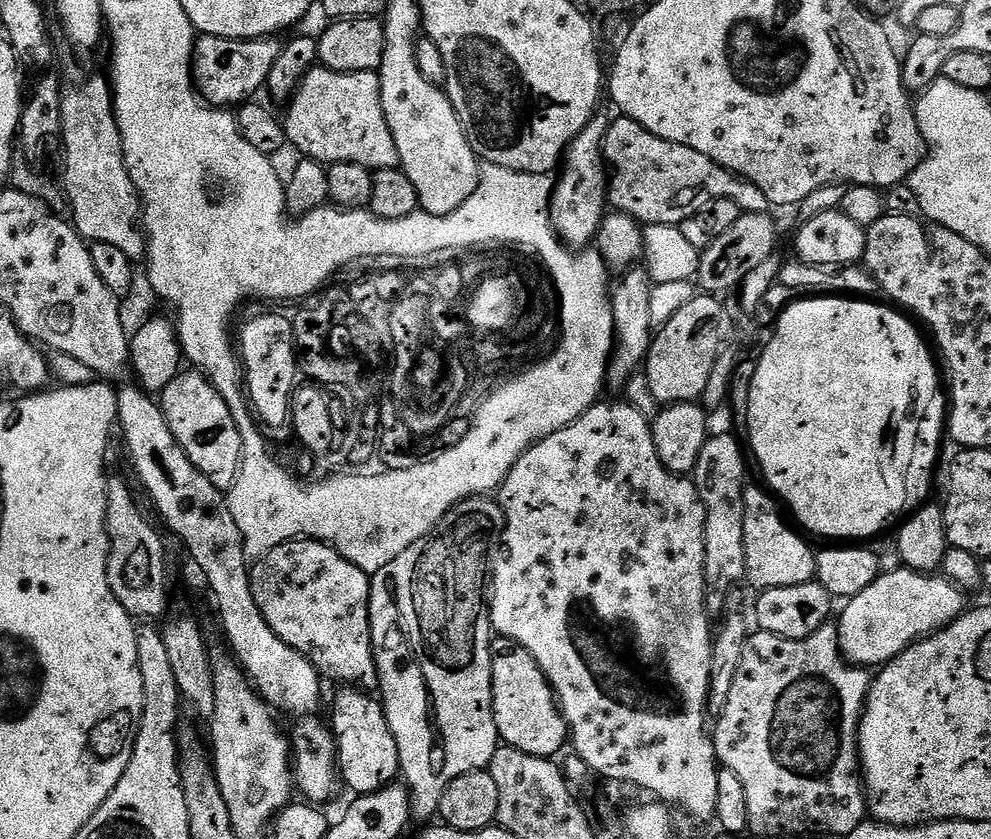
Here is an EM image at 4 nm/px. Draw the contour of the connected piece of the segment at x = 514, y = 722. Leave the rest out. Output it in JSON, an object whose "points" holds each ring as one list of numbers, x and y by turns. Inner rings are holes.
{"points":[[511,642,505,645,505,648,497,647,492,653,492,709,500,739,507,747,517,748,526,754,555,757,557,755,555,752,563,744,565,747,570,740,568,723,556,704,556,695,548,685,548,679,542,674,538,662,534,662,534,658,524,648]]}

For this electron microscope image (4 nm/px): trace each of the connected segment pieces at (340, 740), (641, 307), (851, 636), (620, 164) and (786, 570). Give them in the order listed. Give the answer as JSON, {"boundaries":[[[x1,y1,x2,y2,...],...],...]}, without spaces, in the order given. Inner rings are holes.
{"boundaries":[[[344,686,332,700,330,731,336,738,338,776,356,796,374,794,401,775,398,742,390,730,384,705,375,695,356,686]],[[637,266,623,273,620,285,615,285,612,297,612,313,616,327,616,342,612,349,612,359,608,362,607,387,627,389,633,376,641,371,648,359,648,347,652,345,654,325,651,318,651,300,654,281,643,267]],[[903,566,897,569,897,572,885,571,877,576,874,583,866,586,866,590,862,590,862,594,851,597,845,603,848,605,845,606,840,620,838,619,836,633,840,639,841,656,853,666,872,670,877,666,886,665,898,654,905,652,910,645,932,635,933,632,940,631,952,621,963,616,966,611,965,593,949,580,945,580,943,575,913,572,911,568]],[[621,115,619,119,609,123,604,139,604,156,610,169,608,202,615,211,630,214,644,226,679,226,711,200,732,200,741,213,769,211,768,201,761,198,760,191,753,184,718,166,718,162,706,158,706,154,698,154,698,150,690,146,658,138,658,134,650,134,650,130,629,116]],[[748,486,744,489,742,534,746,546,747,583,752,583,756,590,813,583,816,580,817,553,812,552,811,546,803,540,805,537,795,527,784,525,783,518,776,513,777,501,763,487,760,488]]]}

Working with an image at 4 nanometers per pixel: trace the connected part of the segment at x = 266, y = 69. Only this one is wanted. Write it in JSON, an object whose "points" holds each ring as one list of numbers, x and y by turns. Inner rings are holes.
{"points":[[201,35,192,49,192,78,200,99,205,105,225,110,251,101,255,97,252,95,267,85,270,70,278,62,281,45,276,42,272,38,231,40]]}

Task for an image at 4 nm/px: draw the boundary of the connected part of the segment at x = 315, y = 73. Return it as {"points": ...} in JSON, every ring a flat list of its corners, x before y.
{"points":[[323,66,311,68,287,108,288,117,285,115,282,120,284,133,288,135,288,144,296,147,301,157,325,166,354,162,373,170,400,168,398,146,394,146,394,134,390,134,390,126,382,110,382,86,376,72,331,72]]}

